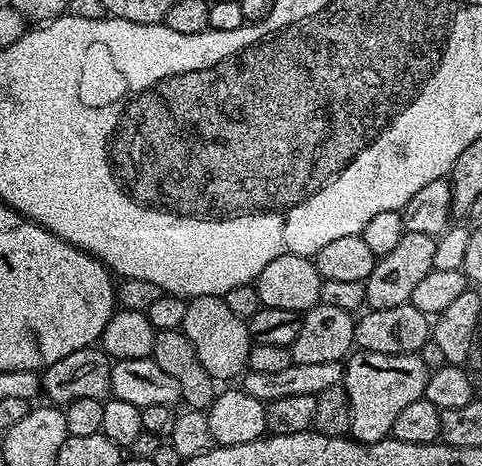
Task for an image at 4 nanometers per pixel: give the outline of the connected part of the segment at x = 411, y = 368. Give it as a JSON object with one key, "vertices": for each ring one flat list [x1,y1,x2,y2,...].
{"vertices":[[354,351,344,361,344,388,352,407,349,436,364,445,384,441,390,437,392,423,408,403,423,400,428,370,418,353,368,353]]}

